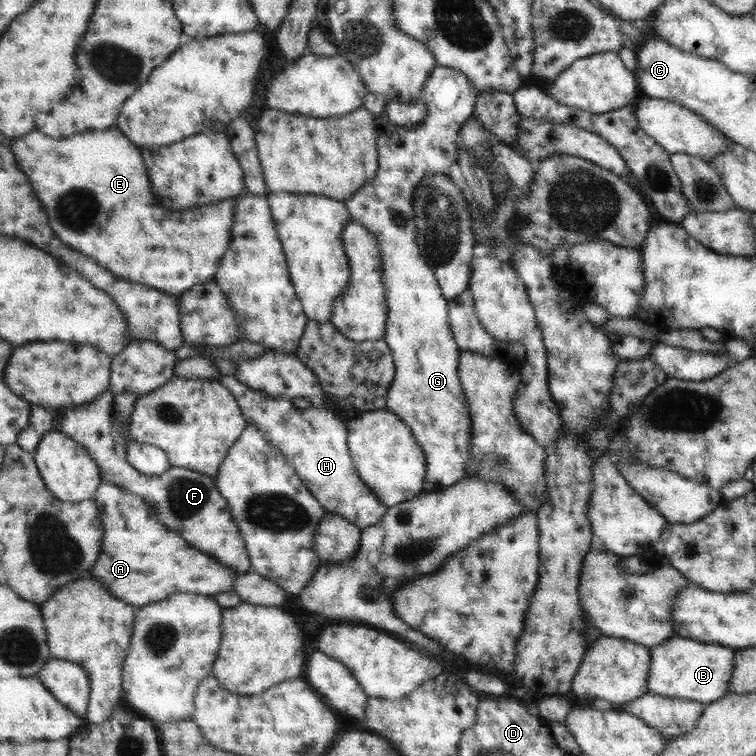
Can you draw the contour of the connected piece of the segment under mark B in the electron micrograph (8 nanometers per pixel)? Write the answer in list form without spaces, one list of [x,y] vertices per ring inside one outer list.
[[[674,635],[662,644],[649,649],[650,669],[647,687],[650,693],[660,696],[688,699],[706,706],[729,692],[728,685],[734,670],[736,650],[709,642],[700,642]]]

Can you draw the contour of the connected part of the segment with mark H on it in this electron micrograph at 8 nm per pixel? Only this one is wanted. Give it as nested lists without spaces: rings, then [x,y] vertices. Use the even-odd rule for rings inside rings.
[[[220,375],[218,381],[232,393],[241,408],[244,420],[252,423],[276,448],[280,454],[295,468],[296,474],[304,483],[304,486],[312,493],[312,496],[325,508],[328,513],[343,516],[358,528],[366,528],[378,524],[386,514],[387,506],[382,504],[373,494],[369,486],[360,478],[354,461],[352,460],[349,446],[347,445],[347,425],[333,410],[315,406],[308,407],[304,411],[295,409],[290,400],[285,398],[272,398],[265,392],[254,391],[241,384],[232,375]]]

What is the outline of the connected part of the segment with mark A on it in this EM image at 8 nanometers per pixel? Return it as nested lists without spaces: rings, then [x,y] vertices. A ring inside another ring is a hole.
[[[102,480],[94,497],[103,524],[103,540],[100,556],[90,574],[97,578],[112,596],[132,607],[142,607],[164,600],[164,598],[167,599],[178,592],[189,591],[198,595],[216,596],[222,592],[233,591],[234,579],[238,573],[220,564],[209,554],[190,546],[181,536],[160,524],[153,510],[138,495],[114,483]]]

